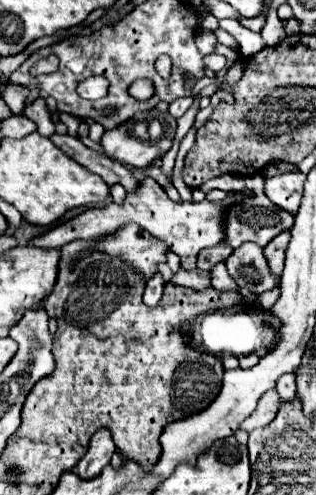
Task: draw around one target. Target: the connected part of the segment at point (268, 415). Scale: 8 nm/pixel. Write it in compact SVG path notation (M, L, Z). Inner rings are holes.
M275 389L263 393L263 397L259 399L257 403L257 409L253 411L253 415L249 415L243 423L241 423L241 429L243 431L253 431L253 429L259 429L259 427L265 427L269 425L273 419L275 419L275 413L279 411L279 405L281 405L281 399L277 395Z

